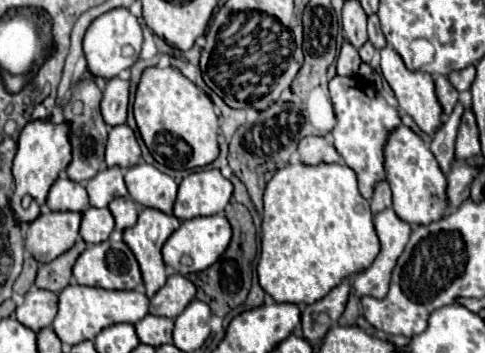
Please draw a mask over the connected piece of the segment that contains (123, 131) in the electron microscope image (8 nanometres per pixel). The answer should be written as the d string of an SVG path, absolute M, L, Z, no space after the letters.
M128 124L110 128L106 144L106 164L118 168L130 168L140 160L138 140Z

